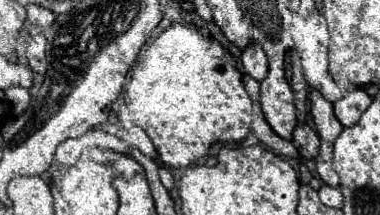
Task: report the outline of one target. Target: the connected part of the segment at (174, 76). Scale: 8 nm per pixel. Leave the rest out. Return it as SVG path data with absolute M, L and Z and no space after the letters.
M194 23L170 25L152 41L124 89L124 103L130 109L132 123L150 137L158 161L170 169L188 167L192 161L204 157L206 149L216 141L242 143L250 135L252 99L244 85L244 73L218 41L204 37Z

